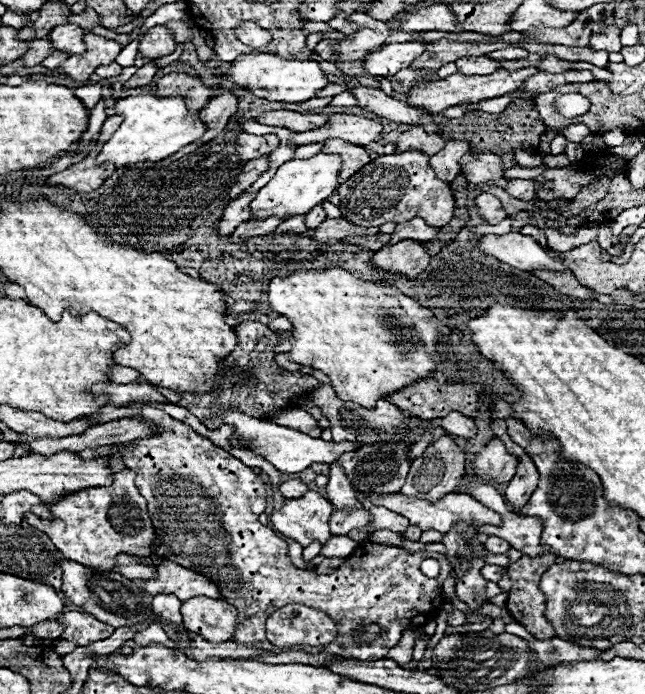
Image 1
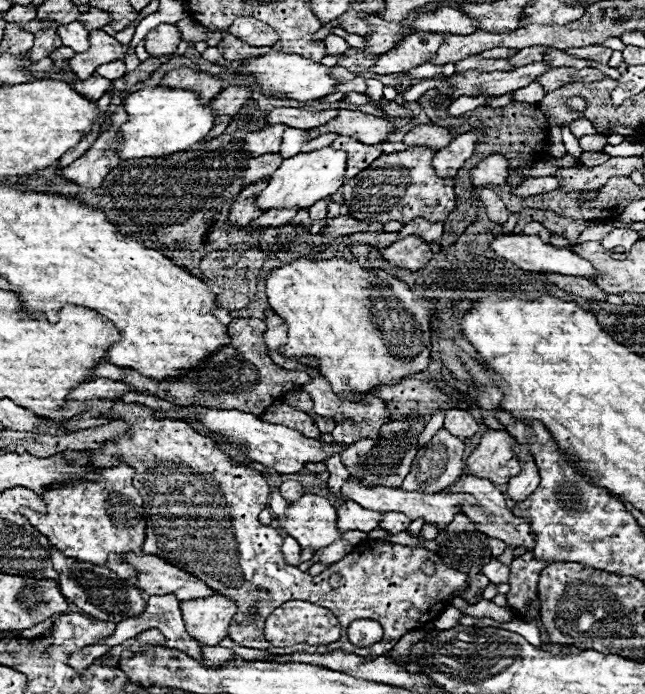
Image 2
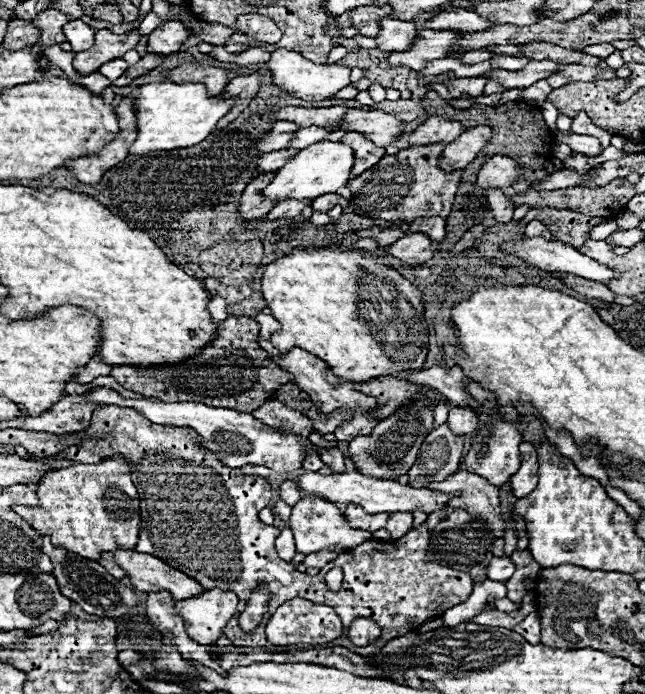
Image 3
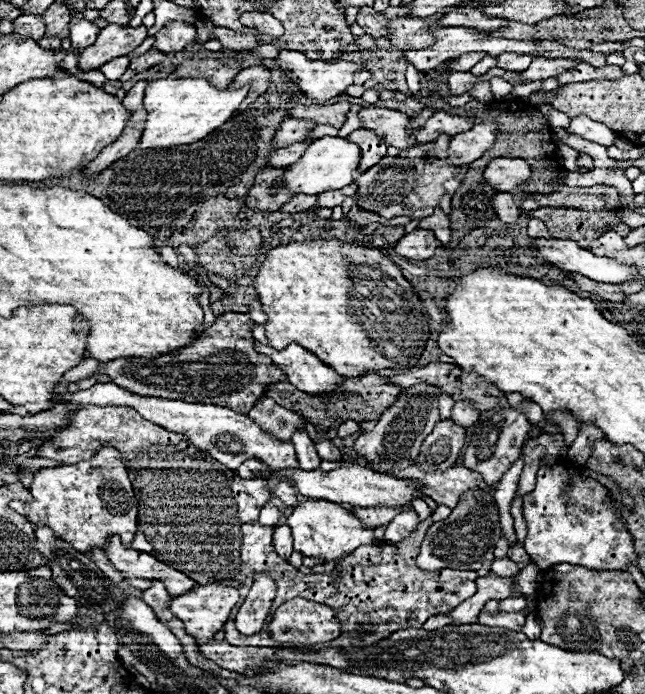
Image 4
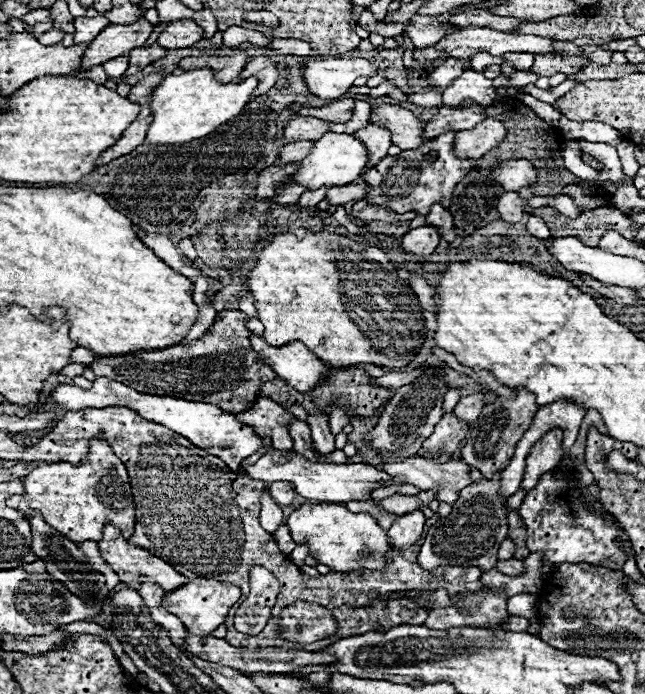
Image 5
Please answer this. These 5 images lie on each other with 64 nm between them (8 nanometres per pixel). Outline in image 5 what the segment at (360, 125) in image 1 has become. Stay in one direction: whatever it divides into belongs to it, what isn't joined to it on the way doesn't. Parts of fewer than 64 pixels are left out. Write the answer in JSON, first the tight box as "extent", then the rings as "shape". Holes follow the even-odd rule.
{"extent":[370,106,424,150],"shape":[[[372,106],[370,110],[370,124],[380,124],[392,132],[392,144],[400,146],[402,150],[414,150],[422,142],[424,122],[420,122],[410,110],[400,106]]]}

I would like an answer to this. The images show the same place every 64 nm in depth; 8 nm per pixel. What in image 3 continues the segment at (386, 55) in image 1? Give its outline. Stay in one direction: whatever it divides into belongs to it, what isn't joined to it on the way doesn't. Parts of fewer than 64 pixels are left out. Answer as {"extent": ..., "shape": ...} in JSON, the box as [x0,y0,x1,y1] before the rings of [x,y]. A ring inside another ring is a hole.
{"extent":[386,30,460,70],"shape":[[[420,30],[416,40],[412,42],[412,48],[404,52],[392,52],[386,62],[390,68],[406,66],[410,70],[422,70],[428,62],[436,58],[446,58],[448,50],[456,44],[456,38],[460,32],[432,32],[432,30]]]}

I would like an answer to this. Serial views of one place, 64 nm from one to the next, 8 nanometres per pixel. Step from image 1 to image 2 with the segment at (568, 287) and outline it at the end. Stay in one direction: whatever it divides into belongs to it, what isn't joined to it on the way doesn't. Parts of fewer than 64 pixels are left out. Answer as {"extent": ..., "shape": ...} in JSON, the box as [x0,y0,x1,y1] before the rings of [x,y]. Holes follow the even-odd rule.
{"extent":[544,272,606,300],"shape":[[[544,272],[546,278],[556,284],[558,288],[562,288],[564,292],[582,296],[582,298],[594,298],[594,300],[604,300],[606,294],[596,288],[596,284],[592,284],[590,280],[582,278],[582,276],[562,276],[562,274],[552,274],[552,272]]]}

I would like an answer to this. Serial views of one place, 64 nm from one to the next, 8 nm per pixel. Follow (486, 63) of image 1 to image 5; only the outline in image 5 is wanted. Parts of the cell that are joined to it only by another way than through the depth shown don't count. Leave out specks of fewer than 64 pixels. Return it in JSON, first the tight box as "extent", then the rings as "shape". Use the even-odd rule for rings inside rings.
{"extent":[504,54,534,70],"shape":[[[506,54],[504,62],[508,62],[514,70],[530,70],[534,64],[534,56],[532,54]]]}

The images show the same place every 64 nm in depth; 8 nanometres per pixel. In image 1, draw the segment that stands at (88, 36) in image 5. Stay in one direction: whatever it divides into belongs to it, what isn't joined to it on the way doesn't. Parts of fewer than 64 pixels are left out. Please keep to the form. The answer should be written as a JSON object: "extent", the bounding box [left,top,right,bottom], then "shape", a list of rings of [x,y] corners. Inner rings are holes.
{"extent":[48,24,84,54],"shape":[[[64,24],[64,26],[52,28],[48,34],[48,40],[52,42],[54,50],[68,52],[68,54],[80,54],[84,52],[82,36],[84,36],[82,28],[78,28],[76,24]]]}

